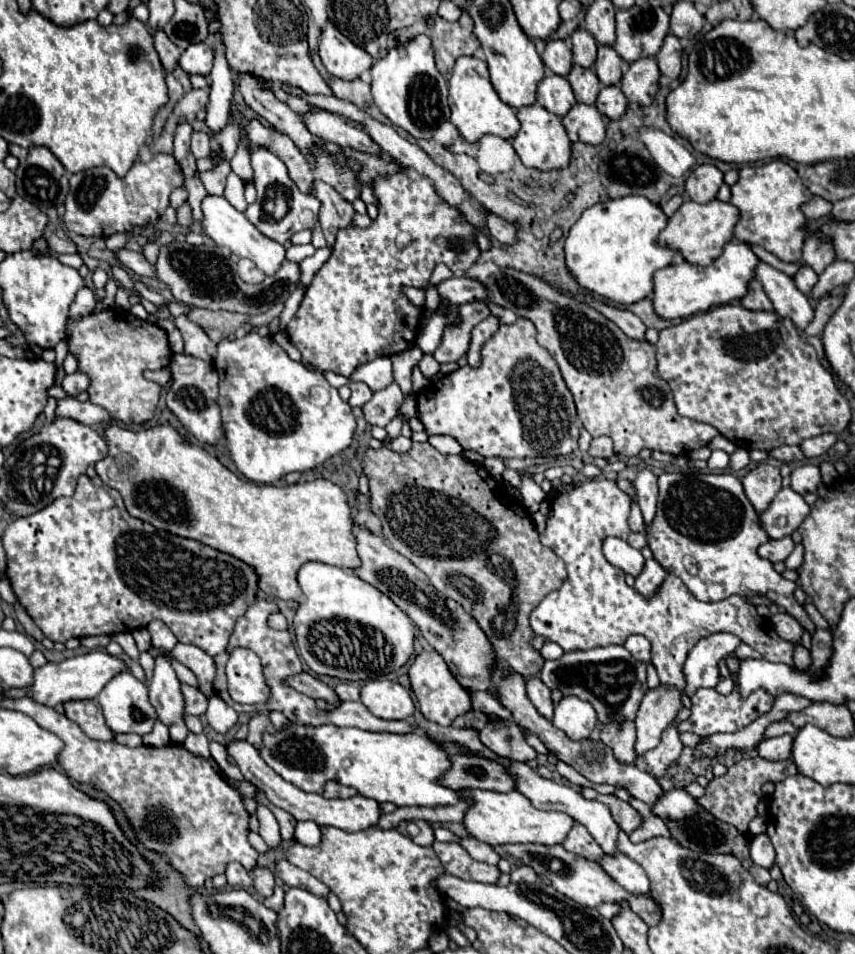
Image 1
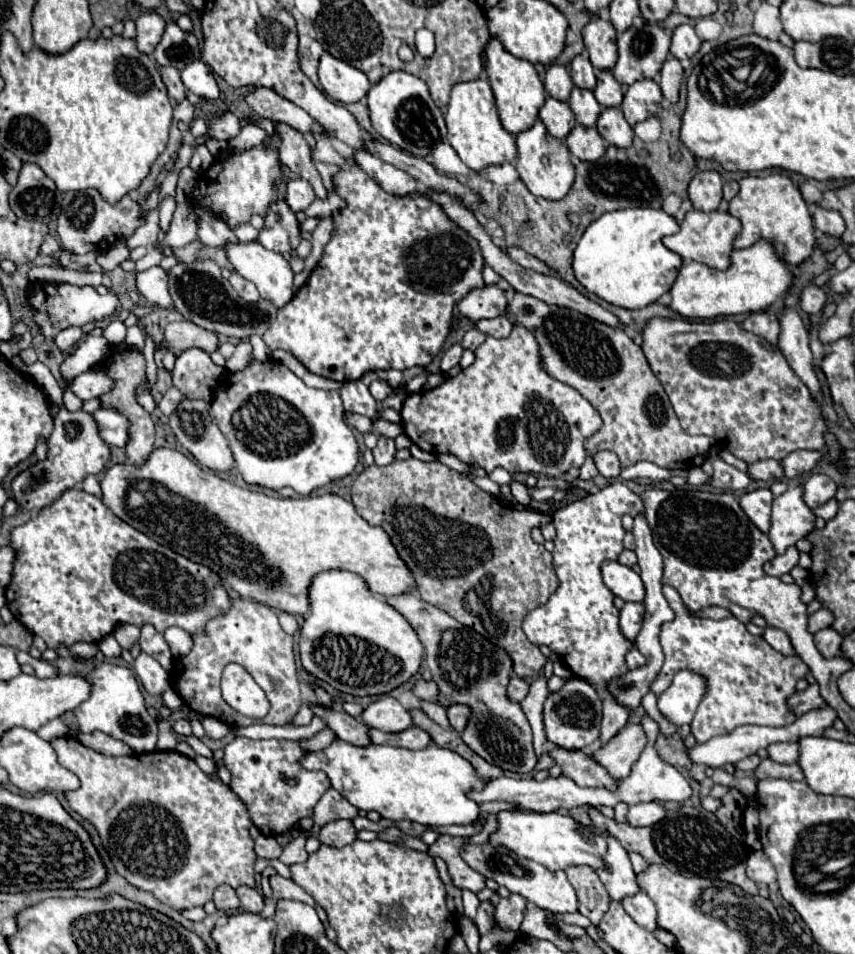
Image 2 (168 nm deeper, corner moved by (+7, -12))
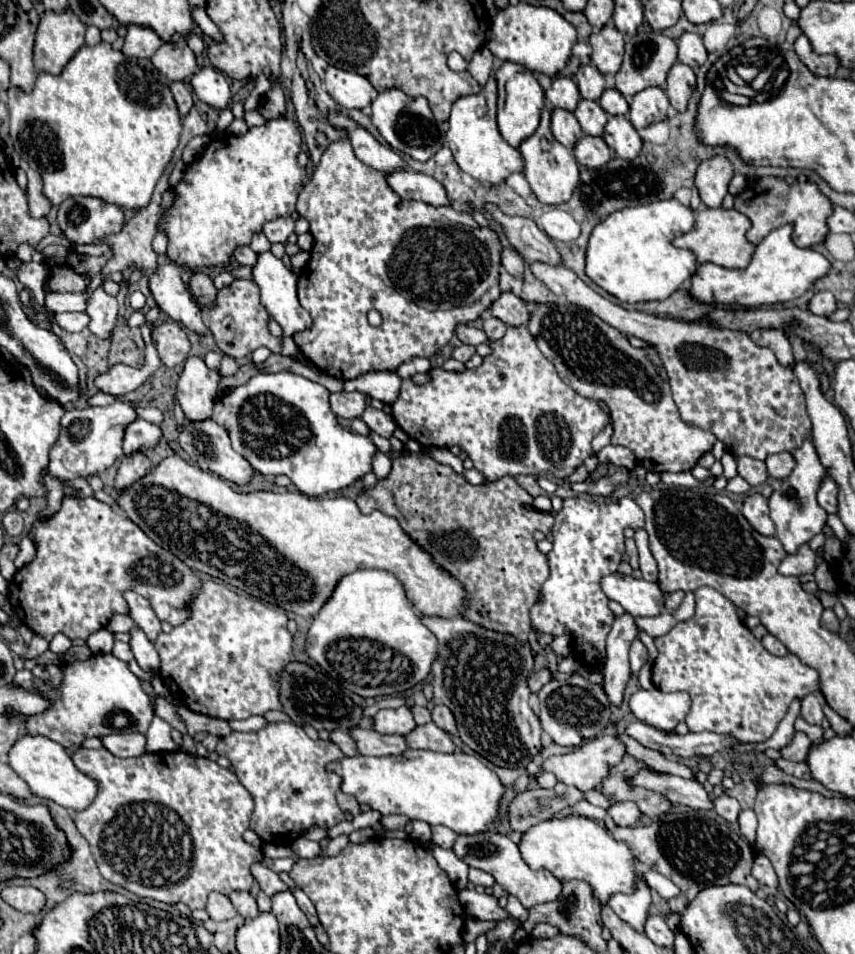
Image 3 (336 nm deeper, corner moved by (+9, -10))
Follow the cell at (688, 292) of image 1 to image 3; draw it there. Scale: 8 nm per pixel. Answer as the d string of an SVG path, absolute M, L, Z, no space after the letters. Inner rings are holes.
M782 225L774 229L766 239L756 245L756 251L744 269L726 269L714 263L700 263L692 275L692 285L688 293L700 303L720 303L720 305L742 305L742 307L762 307L792 301L804 295L810 285L824 277L830 263L824 255L814 249L800 249L792 243L792 225Z

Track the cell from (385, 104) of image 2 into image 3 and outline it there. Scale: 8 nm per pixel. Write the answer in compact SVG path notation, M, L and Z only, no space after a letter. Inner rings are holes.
M386 89L378 93L378 97L372 101L372 125L380 131L392 149L398 149L418 161L430 159L446 141L444 131L440 131L434 121L428 99L410 97L402 89Z

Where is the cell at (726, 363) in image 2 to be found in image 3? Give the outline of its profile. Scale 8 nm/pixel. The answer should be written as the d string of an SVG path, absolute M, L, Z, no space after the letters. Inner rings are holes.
M542 261L530 263L530 271L538 281L542 281L552 293L564 295L570 303L584 307L598 315L602 321L612 325L624 335L634 335L642 341L646 341L660 357L668 383L672 387L674 403L680 411L680 417L688 425L696 425L700 429L712 431L728 451L730 443L730 453L734 457L754 457L754 459L766 459L768 455L782 453L782 451L794 451L798 449L804 439L810 435L812 425L810 417L806 413L806 403L804 403L804 393L800 389L798 379L794 377L790 367L784 367L778 363L774 353L768 347L756 345L748 333L742 331L732 331L732 329L720 329L710 323L684 323L676 319L666 319L666 317L656 317L656 315L646 315L640 311L628 311L620 305L610 303L608 299L600 297L594 289L590 289L578 275L562 265L548 265Z

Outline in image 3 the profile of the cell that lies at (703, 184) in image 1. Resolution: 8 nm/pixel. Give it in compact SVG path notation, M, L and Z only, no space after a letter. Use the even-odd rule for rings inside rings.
M720 155L702 161L694 177L694 185L698 187L702 203L706 203L708 207L720 207L724 195L728 193L728 183L732 175L734 171L730 161Z

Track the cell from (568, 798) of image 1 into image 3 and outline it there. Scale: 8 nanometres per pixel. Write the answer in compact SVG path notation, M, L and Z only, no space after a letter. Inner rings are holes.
M636 879L636 887L632 893L614 893L608 899L608 907L634 929L642 931L644 919L648 915L650 905L650 889L644 885L642 879Z

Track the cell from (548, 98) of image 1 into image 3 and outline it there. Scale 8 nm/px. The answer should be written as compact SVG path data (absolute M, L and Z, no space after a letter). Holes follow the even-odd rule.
M554 109L552 111L552 135L566 147L574 147L574 143L578 141L578 137L582 137L582 129L574 117L574 113L566 111L566 109Z

